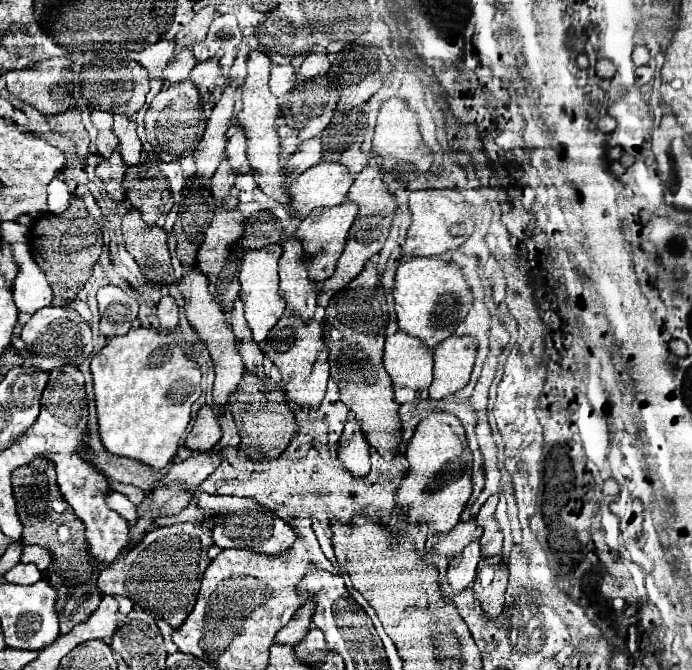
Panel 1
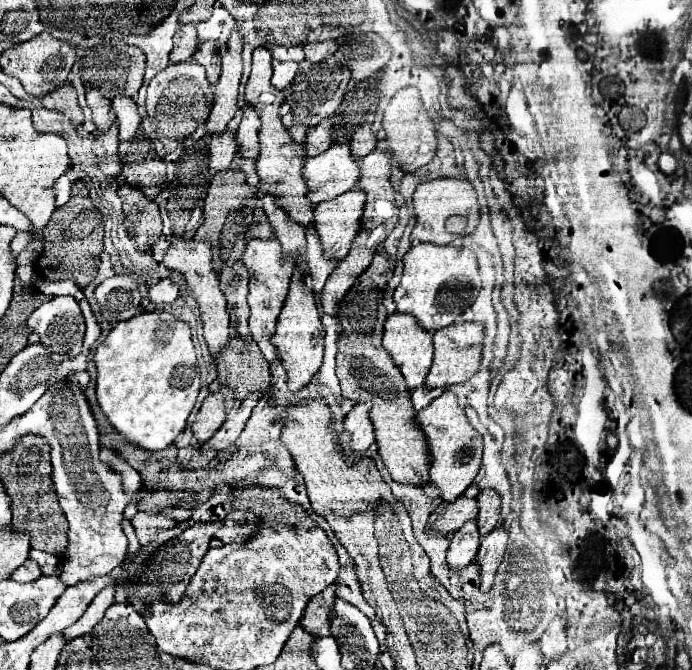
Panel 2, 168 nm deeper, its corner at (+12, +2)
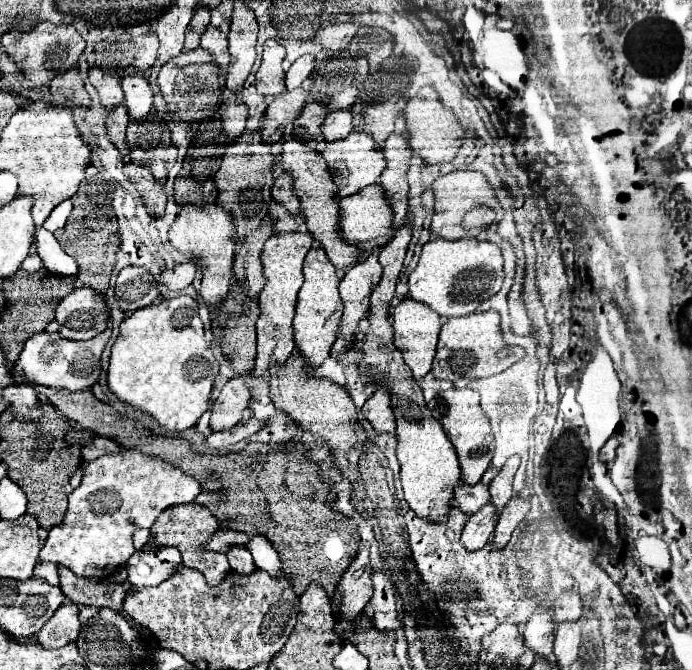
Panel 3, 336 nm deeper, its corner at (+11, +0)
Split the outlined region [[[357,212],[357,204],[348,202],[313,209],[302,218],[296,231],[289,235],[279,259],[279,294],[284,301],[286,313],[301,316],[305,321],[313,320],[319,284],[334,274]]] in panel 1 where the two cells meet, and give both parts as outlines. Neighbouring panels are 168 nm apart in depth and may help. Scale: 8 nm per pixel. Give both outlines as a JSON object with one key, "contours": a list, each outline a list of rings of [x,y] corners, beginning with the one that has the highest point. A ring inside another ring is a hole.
{"contours":[[[[342,202],[334,207],[322,207],[313,209],[308,216],[302,218],[300,225],[293,232],[293,237],[300,240],[303,251],[303,262],[307,267],[310,281],[321,284],[334,274],[337,261],[346,243],[349,229],[358,212],[357,204]]],[[[289,235],[279,259],[279,294],[285,304],[285,312],[313,320],[319,284],[310,281],[303,262],[300,240]]]]}

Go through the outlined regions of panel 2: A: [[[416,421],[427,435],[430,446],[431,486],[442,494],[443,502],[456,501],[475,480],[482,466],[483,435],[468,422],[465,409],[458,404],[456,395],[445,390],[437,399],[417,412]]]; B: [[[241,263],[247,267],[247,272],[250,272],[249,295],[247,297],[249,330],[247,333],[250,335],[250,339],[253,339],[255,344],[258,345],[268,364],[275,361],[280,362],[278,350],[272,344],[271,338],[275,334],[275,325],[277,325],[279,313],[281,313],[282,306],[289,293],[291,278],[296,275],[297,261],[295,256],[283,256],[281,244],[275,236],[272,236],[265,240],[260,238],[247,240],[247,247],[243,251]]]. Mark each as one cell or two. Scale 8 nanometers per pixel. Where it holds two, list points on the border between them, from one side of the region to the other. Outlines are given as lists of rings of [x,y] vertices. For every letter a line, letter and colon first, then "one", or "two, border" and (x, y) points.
A: one
B: one

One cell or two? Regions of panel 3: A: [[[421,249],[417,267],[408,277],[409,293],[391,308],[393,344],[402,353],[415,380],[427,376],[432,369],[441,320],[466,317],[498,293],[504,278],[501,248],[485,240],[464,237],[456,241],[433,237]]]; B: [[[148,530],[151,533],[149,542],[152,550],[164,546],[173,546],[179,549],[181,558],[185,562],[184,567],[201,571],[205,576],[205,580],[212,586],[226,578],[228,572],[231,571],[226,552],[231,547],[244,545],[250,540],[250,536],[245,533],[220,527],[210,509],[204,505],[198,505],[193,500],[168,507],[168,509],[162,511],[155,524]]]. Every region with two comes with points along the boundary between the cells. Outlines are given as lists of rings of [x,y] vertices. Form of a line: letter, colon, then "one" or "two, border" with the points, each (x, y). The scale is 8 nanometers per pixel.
A: two, border (406, 297), (422, 302), (440, 320)
B: two, border (220, 527), (207, 538), (202, 546), (206, 550), (223, 552), (225, 554)

